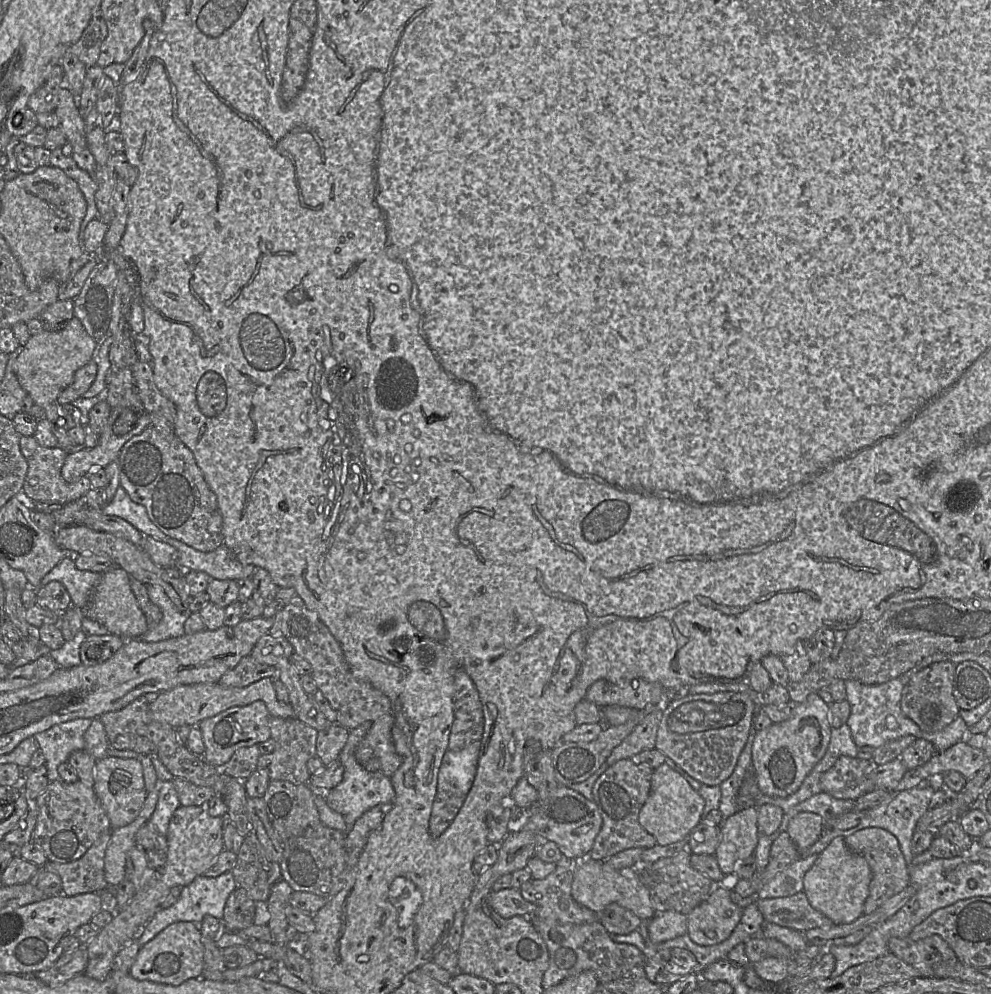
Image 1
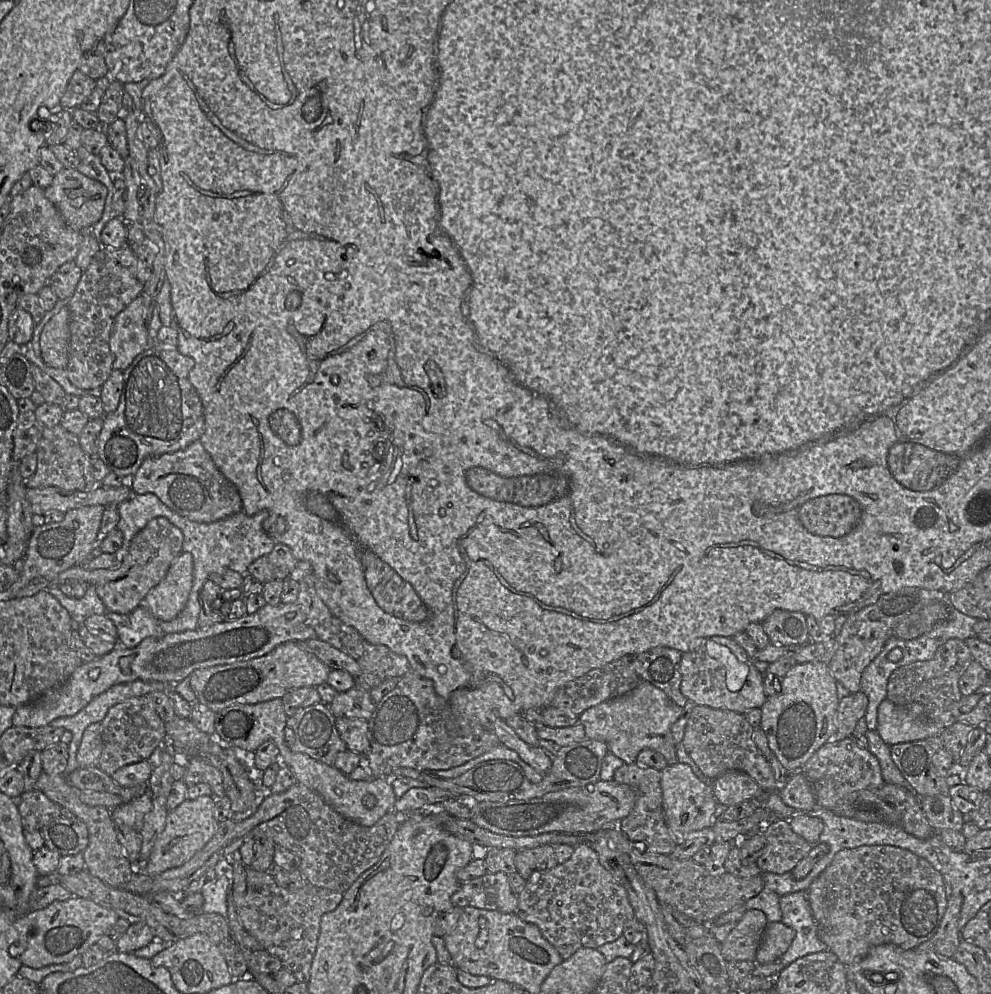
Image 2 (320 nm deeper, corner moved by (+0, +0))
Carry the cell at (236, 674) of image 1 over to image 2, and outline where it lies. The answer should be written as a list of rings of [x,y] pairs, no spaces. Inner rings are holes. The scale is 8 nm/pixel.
[[[314,637],[306,641],[295,642],[301,648],[315,654],[321,662],[331,669],[345,670],[355,678],[361,673],[361,668],[354,658],[323,640]]]

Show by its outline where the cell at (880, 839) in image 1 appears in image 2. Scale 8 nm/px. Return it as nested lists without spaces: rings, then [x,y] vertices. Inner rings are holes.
[[[862,845],[842,849],[821,874],[826,916],[821,939],[845,966],[864,958],[871,948],[878,945],[894,944],[904,950],[918,947],[936,933],[947,907],[942,875],[926,859],[900,847]]]

